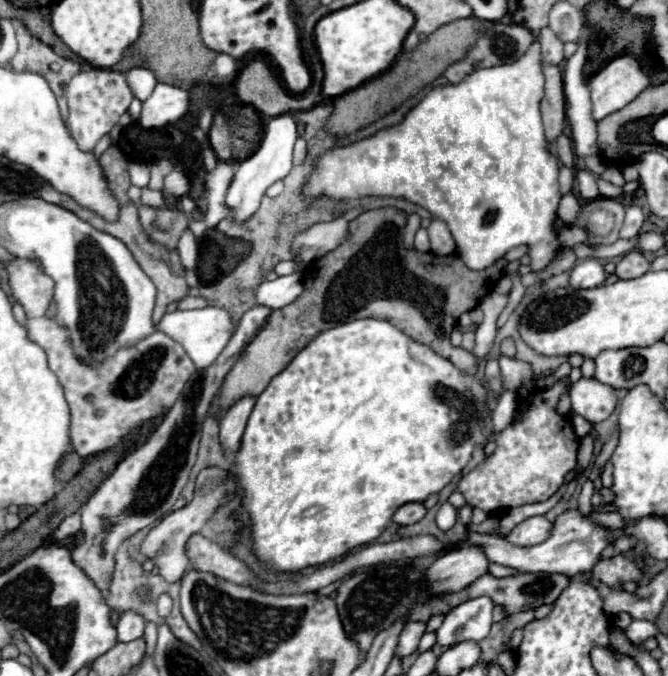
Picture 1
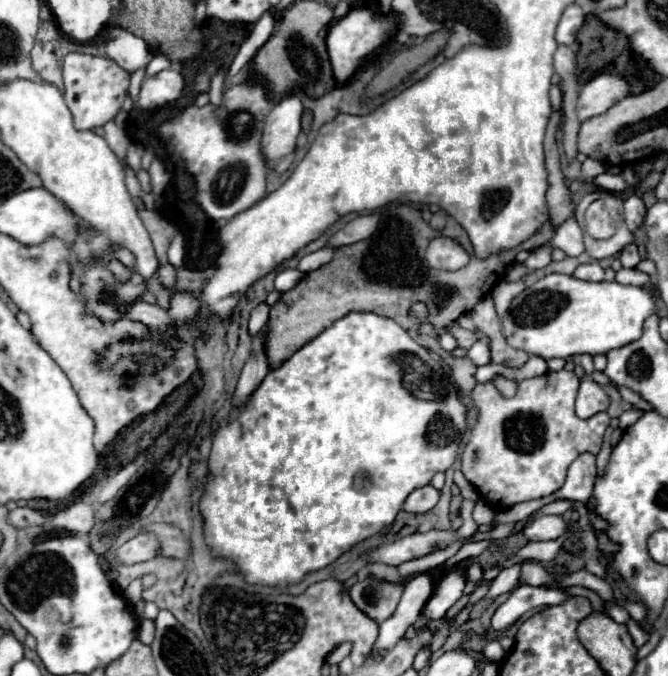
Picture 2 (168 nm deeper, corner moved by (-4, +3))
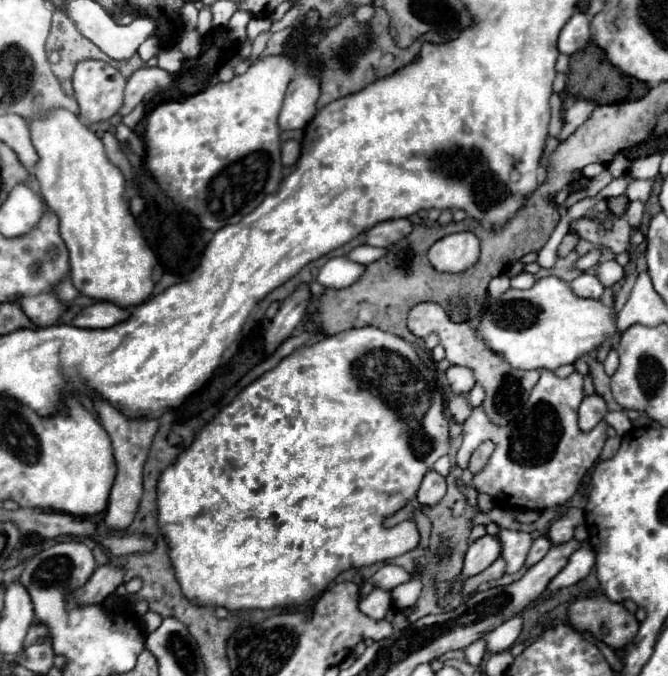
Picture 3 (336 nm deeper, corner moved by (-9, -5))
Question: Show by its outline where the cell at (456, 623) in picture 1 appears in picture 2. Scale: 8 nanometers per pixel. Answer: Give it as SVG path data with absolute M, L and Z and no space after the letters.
M516 563L516 565L512 565L512 567L506 567L506 569L502 569L500 571L500 575L492 581L492 587L490 587L490 591L488 591L488 597L498 597L498 595L502 595L504 591L512 591L514 587L516 587L516 583L518 583L518 579L520 579L520 563Z

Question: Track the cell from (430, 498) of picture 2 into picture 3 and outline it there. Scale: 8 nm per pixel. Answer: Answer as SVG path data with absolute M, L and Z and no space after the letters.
M429 471L429 473L425 475L421 487L419 487L417 501L419 501L421 505L427 505L427 507L437 505L437 503L445 497L445 491L447 491L447 487L445 487L445 477L441 477L441 475L435 473L435 471Z

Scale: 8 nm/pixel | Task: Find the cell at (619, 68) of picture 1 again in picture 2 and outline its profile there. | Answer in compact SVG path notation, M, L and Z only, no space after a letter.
M610 73L598 75L592 81L588 81L578 95L576 105L578 119L586 121L594 115L604 113L606 109L610 109L610 105L614 105L614 101L620 101L626 95L628 95L628 83L622 77Z

